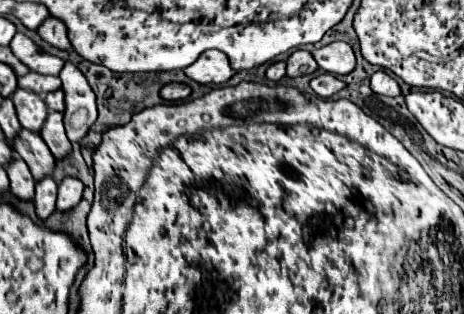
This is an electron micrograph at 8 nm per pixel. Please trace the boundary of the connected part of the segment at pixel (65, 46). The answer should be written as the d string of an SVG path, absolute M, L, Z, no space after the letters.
M50 16L50 18L40 26L38 34L40 34L40 38L42 38L44 42L48 42L50 46L54 46L54 48L58 48L58 50L70 50L70 40L68 40L68 34L66 34L66 26L64 26L60 20L56 20L56 18Z

